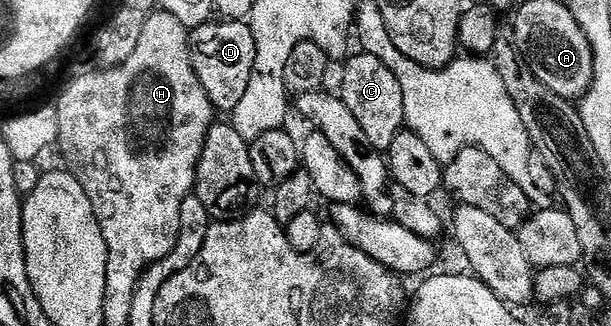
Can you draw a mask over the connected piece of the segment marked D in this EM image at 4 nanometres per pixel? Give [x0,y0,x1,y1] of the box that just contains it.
[188,21,254,112]

